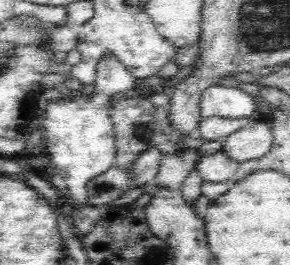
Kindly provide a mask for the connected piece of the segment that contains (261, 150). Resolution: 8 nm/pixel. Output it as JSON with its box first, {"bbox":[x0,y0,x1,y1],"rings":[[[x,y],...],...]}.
{"bbox":[221,119,274,163],"rings":[[[259,119],[226,136],[221,142],[223,154],[243,163],[268,155],[274,144],[274,133],[268,122]]]}

